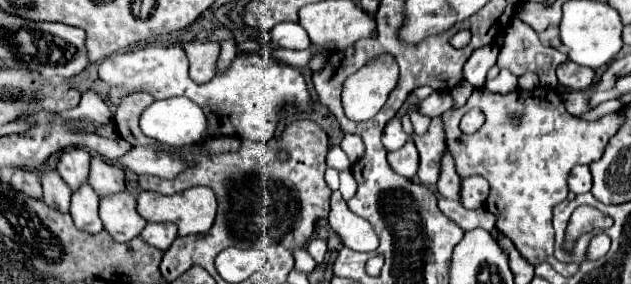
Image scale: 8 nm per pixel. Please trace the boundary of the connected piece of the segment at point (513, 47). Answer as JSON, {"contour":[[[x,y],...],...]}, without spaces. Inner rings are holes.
{"contour":[[[513,18],[507,32],[505,32],[505,42],[499,50],[499,56],[497,56],[497,68],[507,68],[511,74],[515,76],[521,76],[525,72],[533,72],[539,76],[541,80],[541,86],[543,88],[555,88],[557,86],[557,76],[555,76],[555,68],[567,60],[567,54],[551,48],[551,46],[543,46],[537,32],[533,28],[529,28],[525,22],[521,22],[519,18]]]}

